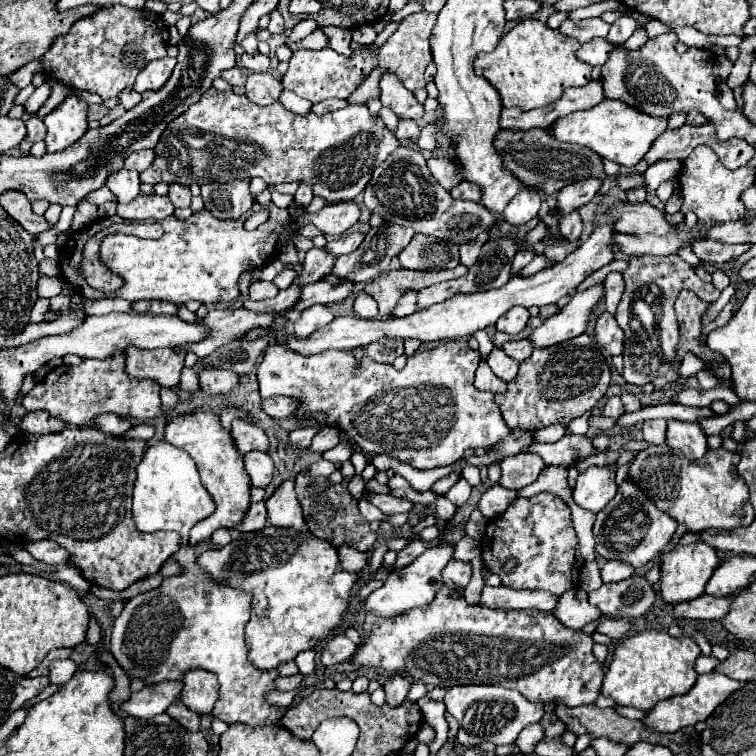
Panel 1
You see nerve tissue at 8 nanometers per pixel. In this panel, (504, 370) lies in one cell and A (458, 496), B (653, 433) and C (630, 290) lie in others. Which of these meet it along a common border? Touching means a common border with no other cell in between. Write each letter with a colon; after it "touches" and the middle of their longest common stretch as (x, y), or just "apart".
A: apart
B: apart
C: apart

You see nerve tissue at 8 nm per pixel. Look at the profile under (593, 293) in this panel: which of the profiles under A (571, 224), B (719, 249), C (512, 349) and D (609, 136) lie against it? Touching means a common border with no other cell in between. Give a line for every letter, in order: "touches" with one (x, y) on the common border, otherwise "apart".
A: apart
B: apart
C: touches (531, 343)
D: apart

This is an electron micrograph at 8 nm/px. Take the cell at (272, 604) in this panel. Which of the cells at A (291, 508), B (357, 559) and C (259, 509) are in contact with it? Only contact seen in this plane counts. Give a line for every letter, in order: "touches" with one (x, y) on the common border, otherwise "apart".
A: touches (290, 528)
B: touches (341, 566)
C: touches (251, 531)

